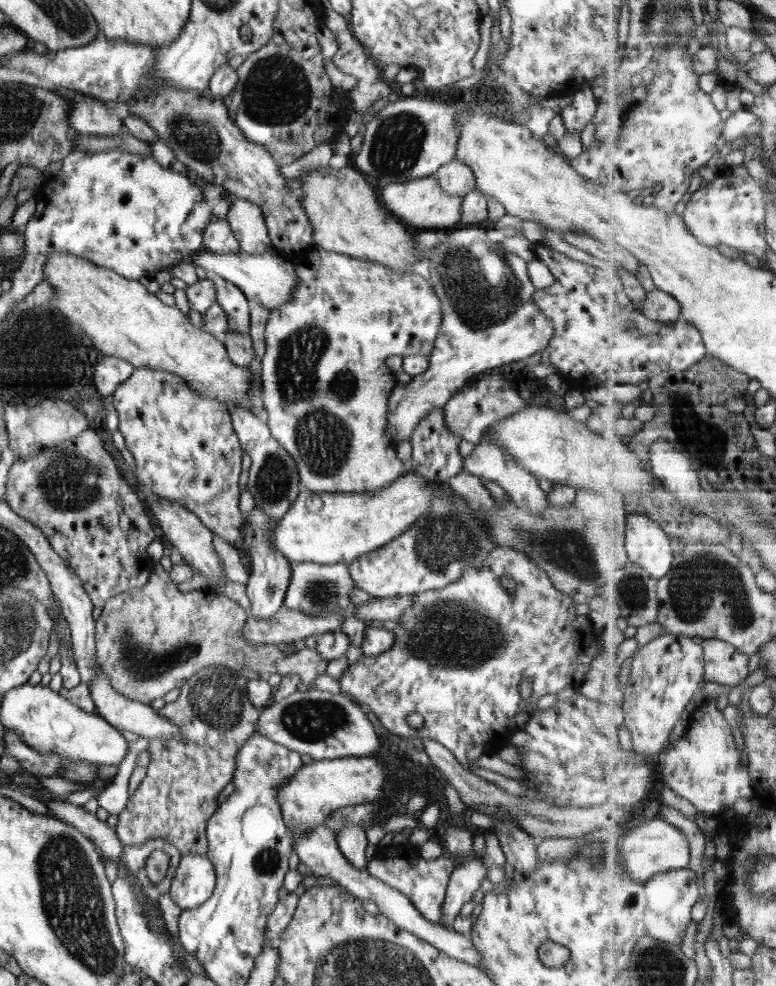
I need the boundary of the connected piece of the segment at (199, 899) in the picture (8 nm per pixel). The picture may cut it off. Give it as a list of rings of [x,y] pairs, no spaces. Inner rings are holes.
[[[204,853],[181,855],[170,883],[170,896],[182,911],[204,904],[216,886],[216,869],[210,857]]]

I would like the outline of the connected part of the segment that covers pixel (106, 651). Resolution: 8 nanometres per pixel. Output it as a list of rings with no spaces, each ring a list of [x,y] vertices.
[[[158,561],[155,562],[150,578],[144,586],[128,589],[106,601],[100,617],[95,621],[97,662],[119,694],[145,705],[150,705],[153,700],[163,698],[171,690],[186,684],[190,677],[204,666],[228,665],[232,669],[246,666],[248,670],[254,670],[264,676],[298,673],[304,683],[312,683],[320,674],[333,670],[326,657],[322,657],[312,648],[306,649],[302,658],[291,659],[278,649],[278,645],[255,645],[246,641],[246,637],[242,637],[242,628],[246,624],[247,616],[242,606],[214,590],[212,586],[199,584],[191,591],[182,593],[178,584]]]

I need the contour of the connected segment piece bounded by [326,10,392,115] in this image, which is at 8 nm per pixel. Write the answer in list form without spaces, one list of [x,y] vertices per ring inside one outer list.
[[[334,10],[328,12],[327,16],[328,21],[326,25],[336,37],[338,44],[338,50],[332,59],[340,72],[354,76],[358,80],[356,86],[350,90],[350,100],[352,100],[352,106],[354,106],[353,112],[360,112],[363,115],[366,112],[371,113],[372,106],[376,103],[383,104],[387,101],[388,96],[392,94],[392,88],[389,83],[382,79],[382,67],[376,65],[376,60],[368,54],[366,47],[352,34],[352,29],[348,25],[348,17],[338,14]]]

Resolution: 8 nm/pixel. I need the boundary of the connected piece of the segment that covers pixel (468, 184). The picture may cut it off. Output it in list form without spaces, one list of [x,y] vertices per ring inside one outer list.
[[[456,159],[440,166],[434,175],[438,179],[440,189],[450,195],[464,196],[476,189],[474,171]]]

